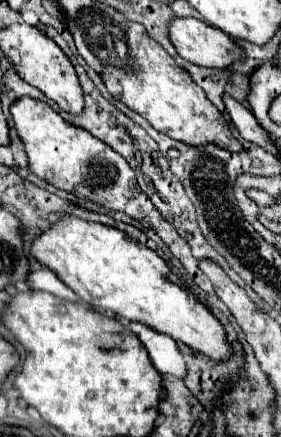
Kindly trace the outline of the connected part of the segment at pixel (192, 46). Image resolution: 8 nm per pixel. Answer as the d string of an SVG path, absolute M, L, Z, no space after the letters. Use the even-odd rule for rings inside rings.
M173 17L169 21L169 39L177 53L205 67L229 67L243 53L227 33L199 19Z

